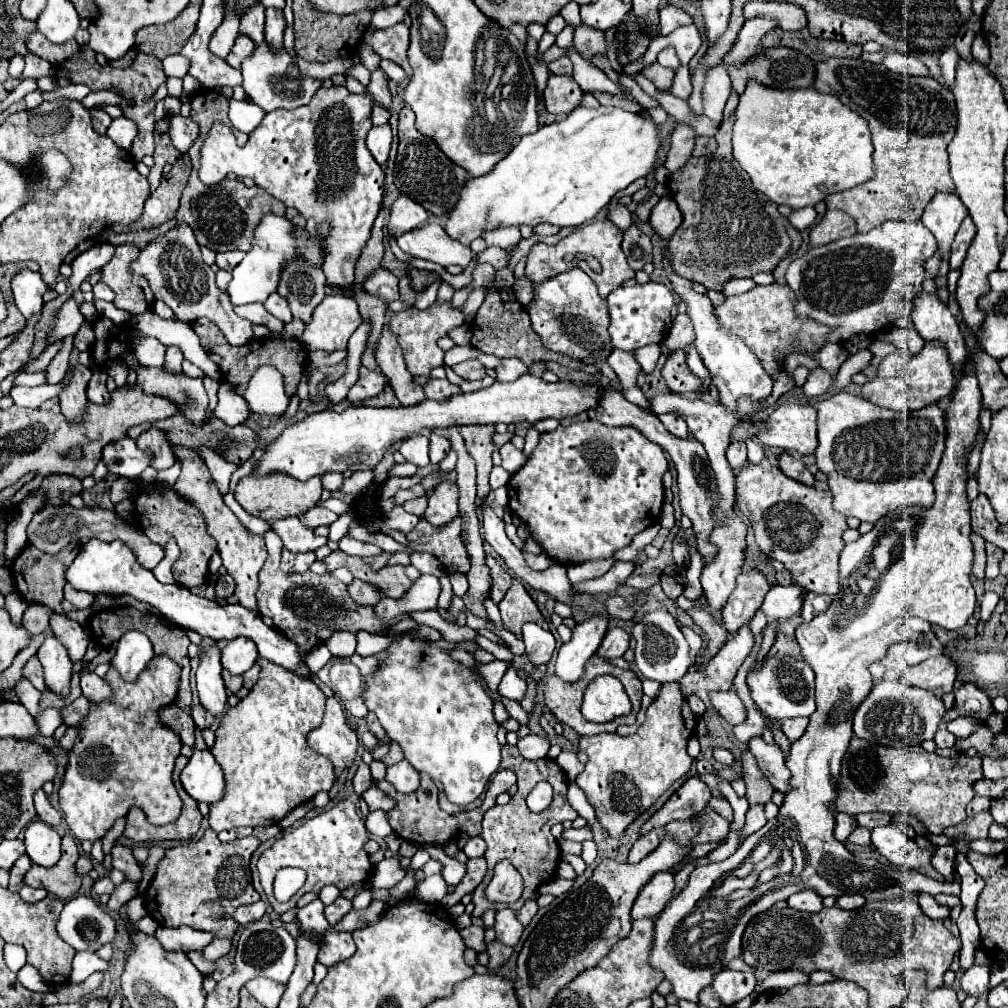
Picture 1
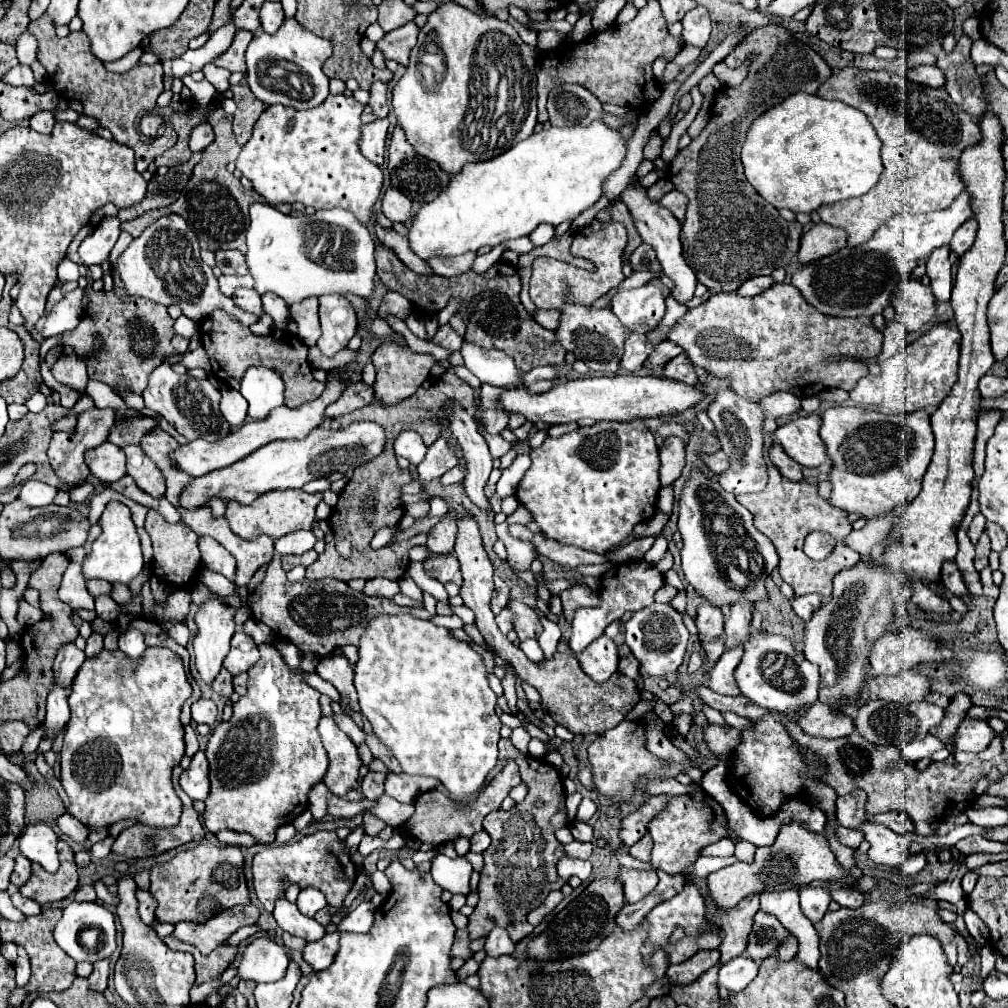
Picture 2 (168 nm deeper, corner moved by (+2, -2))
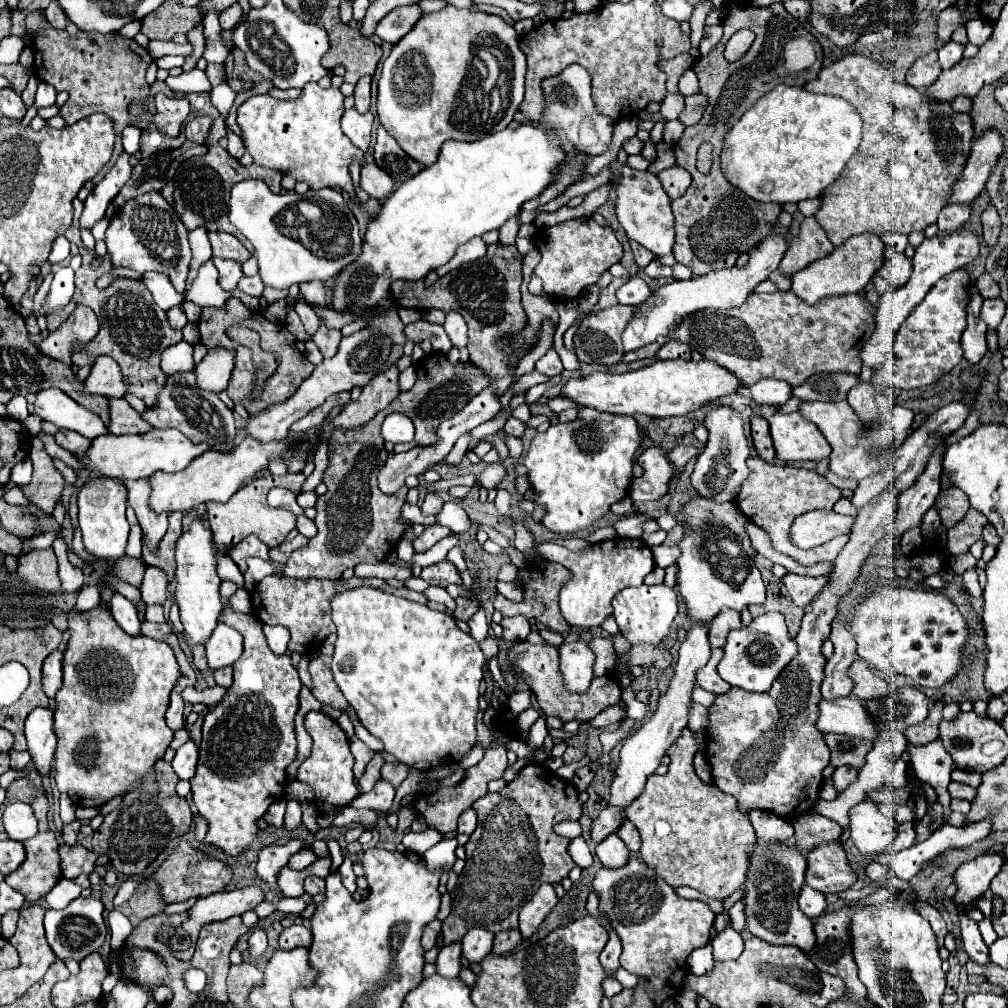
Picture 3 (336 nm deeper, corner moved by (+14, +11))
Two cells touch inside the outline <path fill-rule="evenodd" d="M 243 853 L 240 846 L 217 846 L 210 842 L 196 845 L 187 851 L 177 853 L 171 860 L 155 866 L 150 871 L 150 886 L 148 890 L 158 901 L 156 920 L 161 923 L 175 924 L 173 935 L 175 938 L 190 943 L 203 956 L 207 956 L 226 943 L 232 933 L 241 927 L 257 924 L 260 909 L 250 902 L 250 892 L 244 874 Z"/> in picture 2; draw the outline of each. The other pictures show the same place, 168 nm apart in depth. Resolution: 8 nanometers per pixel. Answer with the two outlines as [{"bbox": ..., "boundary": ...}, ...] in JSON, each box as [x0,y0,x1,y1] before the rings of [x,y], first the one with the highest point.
[{"bbox":[148,842,250,923],"boundary":[[[210,842],[177,853],[171,860],[150,871],[148,890],[158,901],[156,920],[161,923],[190,921],[203,923],[220,911],[250,903],[240,846],[217,846]]]},{"bbox":[173,902,260,956],"boundary":[[[251,902],[247,905],[237,905],[220,911],[203,923],[176,923],[173,935],[184,943],[190,943],[201,951],[203,956],[207,956],[219,945],[226,943],[239,928],[257,924],[260,913],[260,909]]]}]

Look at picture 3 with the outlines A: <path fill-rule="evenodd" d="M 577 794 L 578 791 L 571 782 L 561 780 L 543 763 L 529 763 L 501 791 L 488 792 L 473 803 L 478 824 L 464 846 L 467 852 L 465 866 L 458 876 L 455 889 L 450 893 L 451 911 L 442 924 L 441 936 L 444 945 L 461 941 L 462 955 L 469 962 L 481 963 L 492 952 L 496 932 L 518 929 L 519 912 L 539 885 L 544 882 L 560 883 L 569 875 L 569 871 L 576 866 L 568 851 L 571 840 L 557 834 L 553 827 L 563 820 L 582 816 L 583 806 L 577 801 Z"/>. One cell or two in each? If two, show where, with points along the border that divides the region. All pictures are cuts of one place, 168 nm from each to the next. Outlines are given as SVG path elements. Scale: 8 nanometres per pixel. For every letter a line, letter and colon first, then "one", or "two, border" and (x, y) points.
A: two, border (494, 934), (486, 927), (477, 925), (471, 927), (462, 936), (461, 940)

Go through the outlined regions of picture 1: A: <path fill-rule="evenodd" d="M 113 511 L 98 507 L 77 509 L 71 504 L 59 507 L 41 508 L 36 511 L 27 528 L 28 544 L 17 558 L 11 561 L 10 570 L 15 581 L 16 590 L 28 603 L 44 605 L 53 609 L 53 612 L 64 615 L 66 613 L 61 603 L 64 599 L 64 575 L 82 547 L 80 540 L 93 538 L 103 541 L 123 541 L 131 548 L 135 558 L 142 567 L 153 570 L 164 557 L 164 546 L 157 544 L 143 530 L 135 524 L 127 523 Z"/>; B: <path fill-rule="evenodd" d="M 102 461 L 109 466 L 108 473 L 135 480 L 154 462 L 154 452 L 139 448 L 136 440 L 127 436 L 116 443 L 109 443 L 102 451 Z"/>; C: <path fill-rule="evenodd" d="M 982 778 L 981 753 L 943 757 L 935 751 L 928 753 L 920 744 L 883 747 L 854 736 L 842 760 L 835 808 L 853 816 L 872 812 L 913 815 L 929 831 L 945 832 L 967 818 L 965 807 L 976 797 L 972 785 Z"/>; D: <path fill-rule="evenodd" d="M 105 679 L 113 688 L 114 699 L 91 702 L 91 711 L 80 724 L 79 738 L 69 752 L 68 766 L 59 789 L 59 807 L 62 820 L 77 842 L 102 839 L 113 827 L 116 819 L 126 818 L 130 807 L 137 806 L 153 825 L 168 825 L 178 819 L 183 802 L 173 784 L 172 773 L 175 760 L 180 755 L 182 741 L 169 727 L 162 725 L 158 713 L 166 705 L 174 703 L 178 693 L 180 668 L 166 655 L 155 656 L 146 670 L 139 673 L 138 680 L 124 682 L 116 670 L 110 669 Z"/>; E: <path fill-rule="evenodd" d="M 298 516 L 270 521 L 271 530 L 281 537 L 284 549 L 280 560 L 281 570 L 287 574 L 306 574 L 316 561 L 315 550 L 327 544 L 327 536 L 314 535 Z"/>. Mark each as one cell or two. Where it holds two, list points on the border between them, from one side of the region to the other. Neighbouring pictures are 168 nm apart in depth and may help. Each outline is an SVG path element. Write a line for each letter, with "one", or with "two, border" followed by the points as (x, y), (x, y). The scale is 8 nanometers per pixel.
A: two, border (79, 540), (73, 540), (56, 553), (42, 552), (30, 541), (28, 542)
B: one
C: one
D: one
E: two, border (284, 548), (286, 547), (293, 552), (313, 552)

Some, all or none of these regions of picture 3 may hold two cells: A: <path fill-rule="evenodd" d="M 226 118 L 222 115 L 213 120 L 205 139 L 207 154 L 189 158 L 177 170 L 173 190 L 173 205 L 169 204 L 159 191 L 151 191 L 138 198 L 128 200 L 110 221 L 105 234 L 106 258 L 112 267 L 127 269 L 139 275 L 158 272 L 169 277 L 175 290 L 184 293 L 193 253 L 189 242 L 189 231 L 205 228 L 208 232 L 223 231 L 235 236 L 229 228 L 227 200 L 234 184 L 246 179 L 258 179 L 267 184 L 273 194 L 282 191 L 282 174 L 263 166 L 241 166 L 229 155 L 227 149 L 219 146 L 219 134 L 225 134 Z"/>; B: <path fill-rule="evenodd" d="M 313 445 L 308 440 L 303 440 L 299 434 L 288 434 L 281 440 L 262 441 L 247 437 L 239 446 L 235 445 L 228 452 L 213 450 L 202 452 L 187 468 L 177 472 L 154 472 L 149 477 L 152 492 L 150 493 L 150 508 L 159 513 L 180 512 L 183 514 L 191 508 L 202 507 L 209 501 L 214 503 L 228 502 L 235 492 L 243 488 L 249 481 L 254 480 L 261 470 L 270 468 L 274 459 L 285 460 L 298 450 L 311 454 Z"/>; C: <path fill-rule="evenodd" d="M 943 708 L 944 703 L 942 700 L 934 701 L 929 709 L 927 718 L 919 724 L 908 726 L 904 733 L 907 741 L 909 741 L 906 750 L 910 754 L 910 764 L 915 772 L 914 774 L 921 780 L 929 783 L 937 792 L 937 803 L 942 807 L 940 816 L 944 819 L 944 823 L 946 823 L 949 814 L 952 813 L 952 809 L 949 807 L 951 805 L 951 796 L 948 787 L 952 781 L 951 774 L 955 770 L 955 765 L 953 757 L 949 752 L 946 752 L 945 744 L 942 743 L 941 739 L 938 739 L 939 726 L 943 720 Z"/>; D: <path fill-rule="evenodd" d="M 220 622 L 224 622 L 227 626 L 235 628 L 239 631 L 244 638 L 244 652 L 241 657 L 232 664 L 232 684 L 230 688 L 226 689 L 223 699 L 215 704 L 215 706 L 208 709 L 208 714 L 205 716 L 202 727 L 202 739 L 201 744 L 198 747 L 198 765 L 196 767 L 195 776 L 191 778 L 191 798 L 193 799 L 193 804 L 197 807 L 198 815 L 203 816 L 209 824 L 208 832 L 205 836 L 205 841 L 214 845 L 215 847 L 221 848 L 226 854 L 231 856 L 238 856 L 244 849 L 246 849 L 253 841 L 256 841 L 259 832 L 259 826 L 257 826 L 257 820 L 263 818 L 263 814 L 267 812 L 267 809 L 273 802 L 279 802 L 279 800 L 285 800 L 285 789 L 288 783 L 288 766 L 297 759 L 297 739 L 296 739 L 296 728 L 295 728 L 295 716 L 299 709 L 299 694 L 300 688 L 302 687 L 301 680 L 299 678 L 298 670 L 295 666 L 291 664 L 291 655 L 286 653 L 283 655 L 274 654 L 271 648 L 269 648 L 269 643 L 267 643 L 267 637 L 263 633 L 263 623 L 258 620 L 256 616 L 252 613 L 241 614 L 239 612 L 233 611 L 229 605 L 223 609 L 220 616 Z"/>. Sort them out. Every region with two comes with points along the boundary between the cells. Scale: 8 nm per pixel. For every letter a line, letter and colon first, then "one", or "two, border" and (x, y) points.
A: two, border (172, 205), (173, 210), (188, 231)
B: one
C: two, border (937, 739), (922, 745), (909, 745)
D: one

